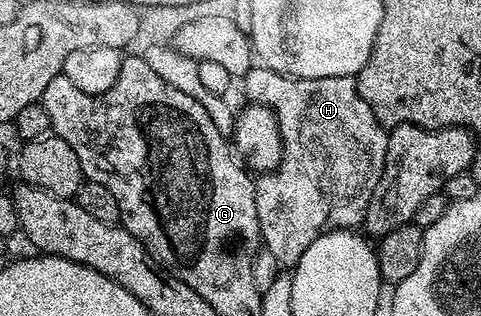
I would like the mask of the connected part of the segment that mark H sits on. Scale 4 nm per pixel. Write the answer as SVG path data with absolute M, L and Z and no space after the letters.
M253 65L242 76L242 83L247 102L268 107L280 130L282 162L275 171L261 174L255 180L256 208L263 250L269 251L281 268L292 269L302 253L306 253L306 249L310 249L310 245L327 231L356 229L363 224L372 190L382 177L388 131L376 120L366 101L362 101L356 91L356 80L351 75L292 79L266 66Z

